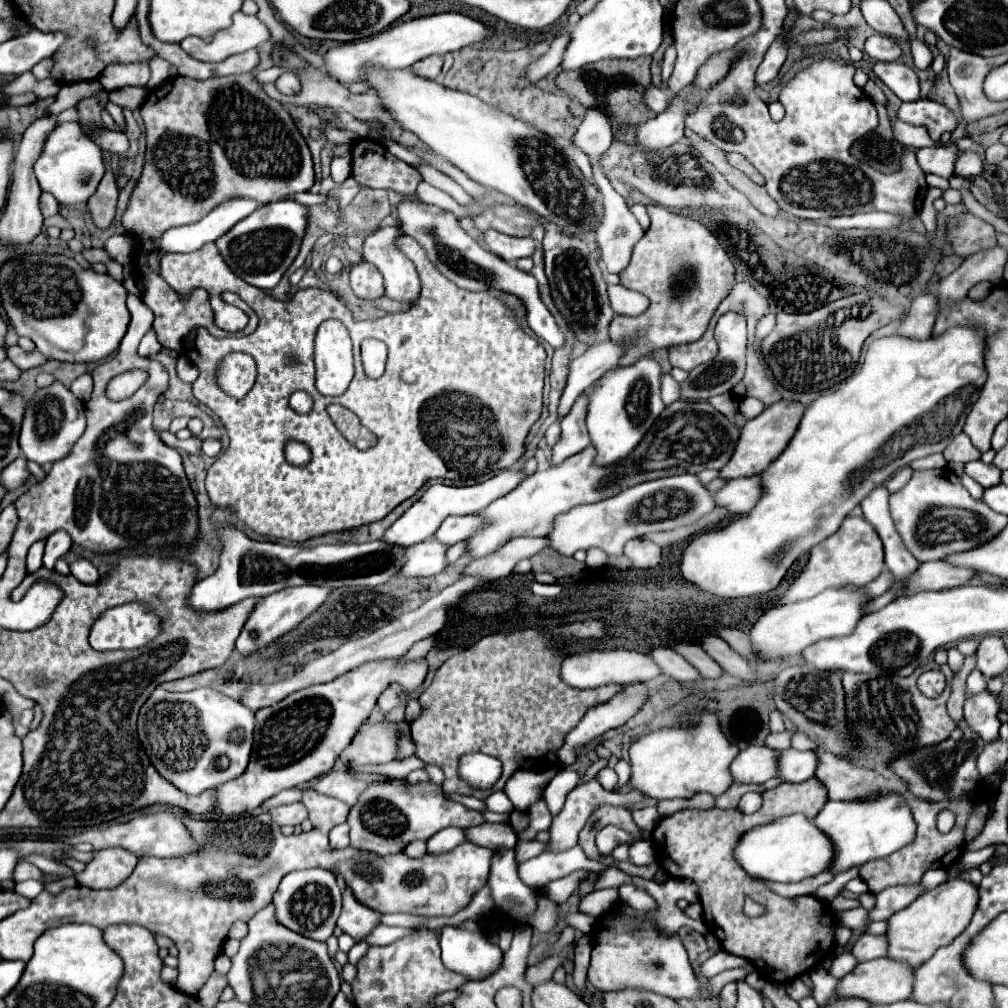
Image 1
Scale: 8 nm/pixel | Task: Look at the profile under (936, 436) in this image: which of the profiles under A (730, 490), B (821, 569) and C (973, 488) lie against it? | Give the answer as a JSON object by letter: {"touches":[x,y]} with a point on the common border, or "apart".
{"A":{"touches":[755,503]},"B":{"touches":[830,534]},"C":"apart"}

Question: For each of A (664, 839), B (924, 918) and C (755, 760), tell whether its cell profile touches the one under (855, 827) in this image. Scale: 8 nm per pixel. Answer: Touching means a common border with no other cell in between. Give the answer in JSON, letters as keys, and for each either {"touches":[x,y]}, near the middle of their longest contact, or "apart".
{"A":{"touches":[820,810]},"B":"apart","C":"apart"}

